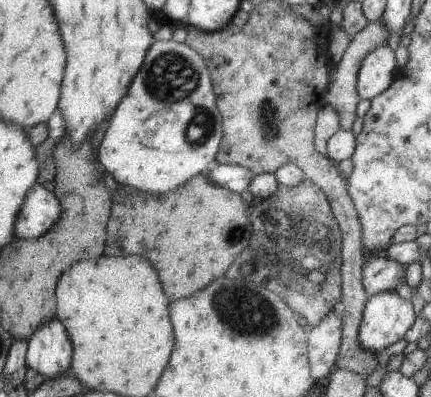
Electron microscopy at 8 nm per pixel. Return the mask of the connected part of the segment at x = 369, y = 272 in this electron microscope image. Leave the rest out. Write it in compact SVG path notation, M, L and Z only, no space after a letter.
M370 252L365 253L361 265L363 286L368 296L381 291L393 291L405 281L403 273L405 267L389 257L374 257Z

